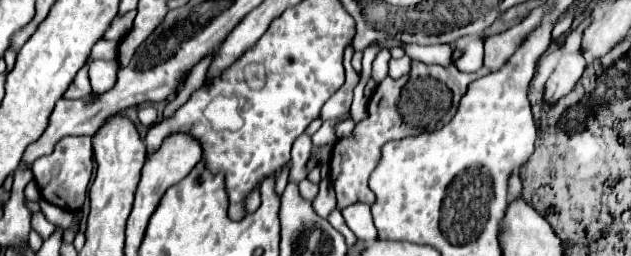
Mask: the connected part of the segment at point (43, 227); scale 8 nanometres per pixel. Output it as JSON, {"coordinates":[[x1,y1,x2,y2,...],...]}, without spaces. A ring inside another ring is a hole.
{"coordinates":[[37,211,37,213,31,215,31,229,37,231,43,239,47,239,47,237,51,237,51,235,55,233,55,225,51,225,51,223,43,217,41,211]]}

